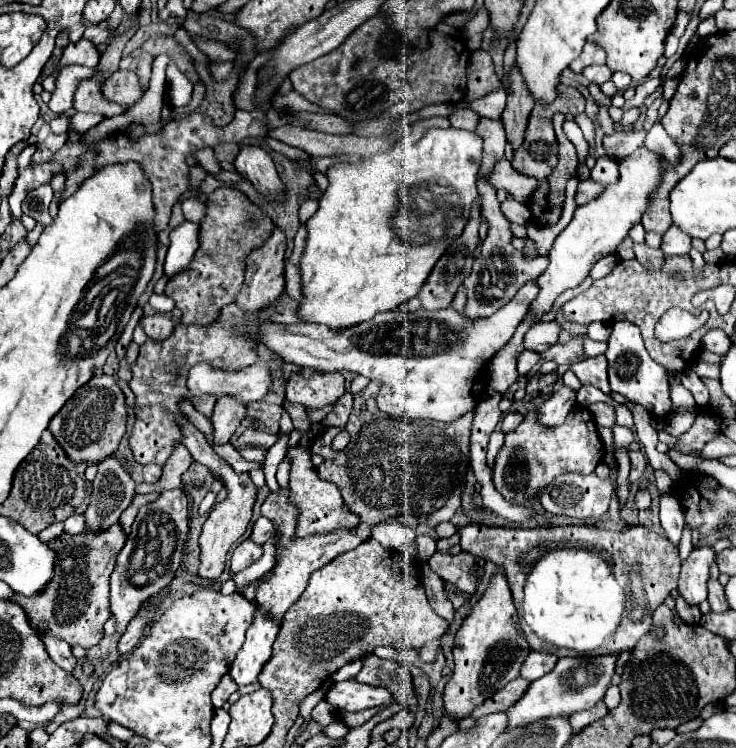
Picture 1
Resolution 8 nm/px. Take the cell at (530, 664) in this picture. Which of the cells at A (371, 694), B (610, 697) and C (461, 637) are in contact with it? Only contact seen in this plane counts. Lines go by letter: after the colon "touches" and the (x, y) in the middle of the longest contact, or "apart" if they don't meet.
A: apart
B: apart
C: touches (522, 663)

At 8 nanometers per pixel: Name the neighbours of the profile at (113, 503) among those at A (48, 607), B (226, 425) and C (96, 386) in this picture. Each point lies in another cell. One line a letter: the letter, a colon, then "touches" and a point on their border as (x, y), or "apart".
A: touches (102, 530)
B: apart
C: touches (105, 457)

